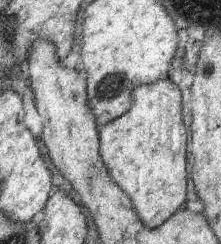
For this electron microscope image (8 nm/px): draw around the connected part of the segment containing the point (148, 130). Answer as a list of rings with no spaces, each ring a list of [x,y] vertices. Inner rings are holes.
[[[166,77],[150,85],[143,84],[134,90],[135,103],[126,114],[99,128],[99,147],[104,164],[112,179],[120,185],[135,203],[139,217],[148,227],[154,228],[170,219],[186,203],[188,171],[186,171],[186,127],[182,121],[182,97],[178,84]]]

